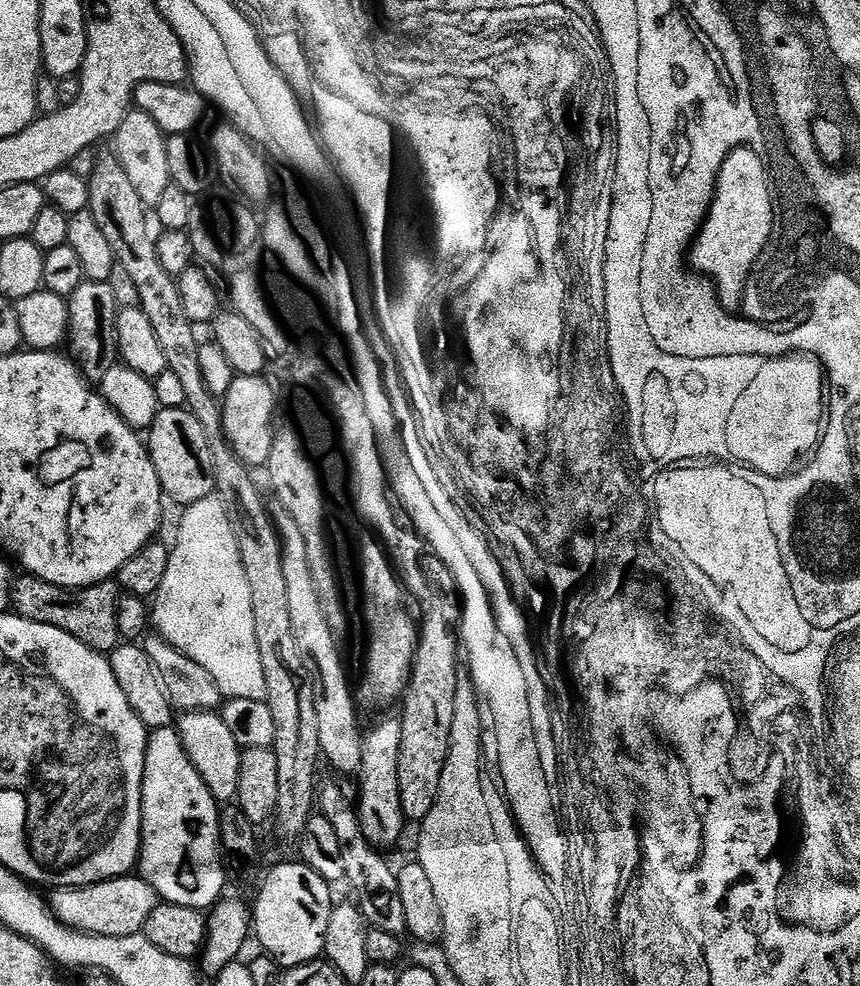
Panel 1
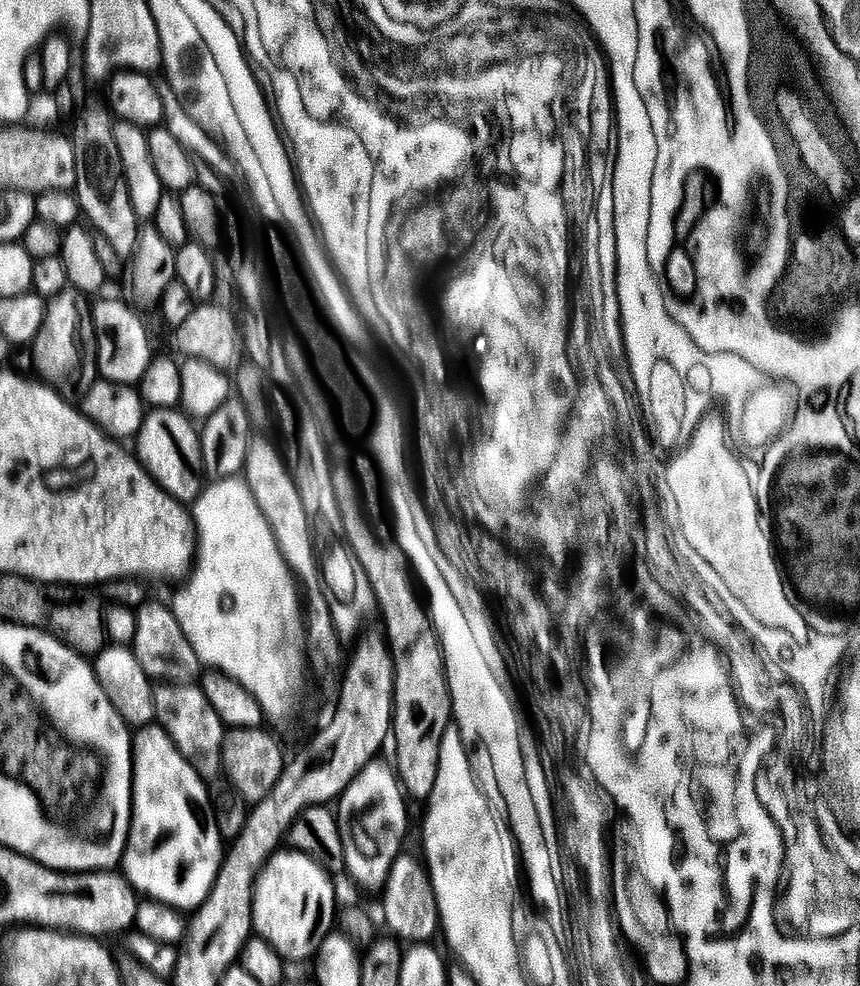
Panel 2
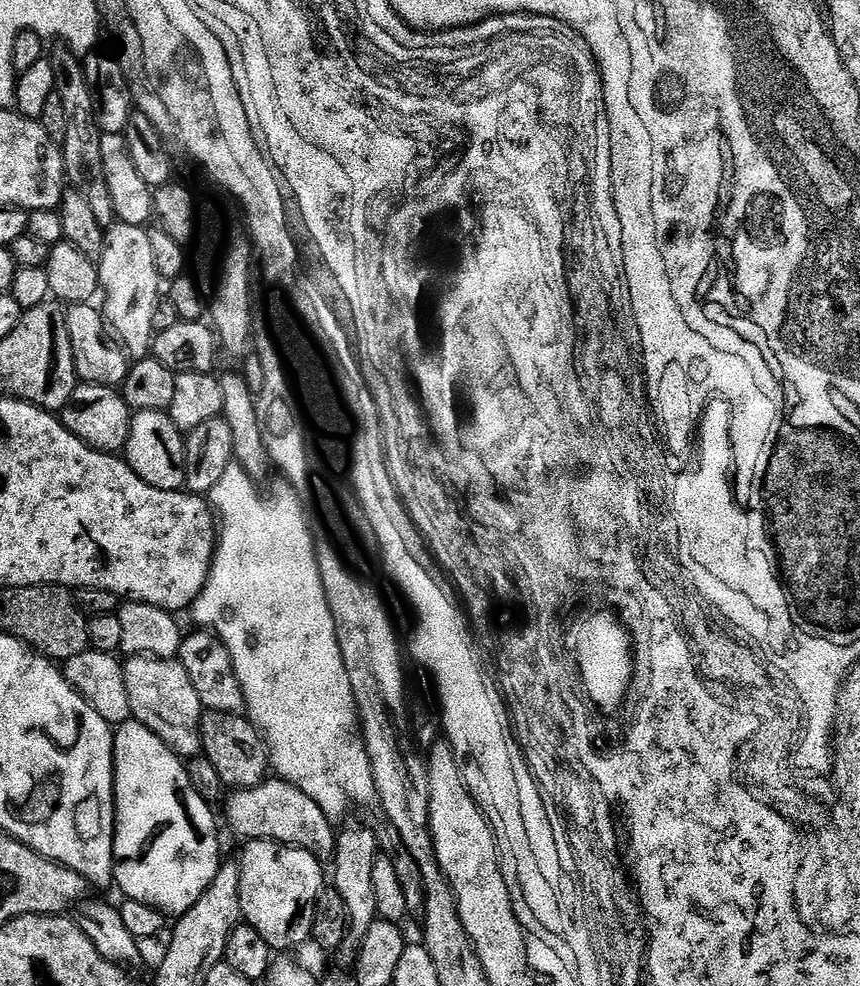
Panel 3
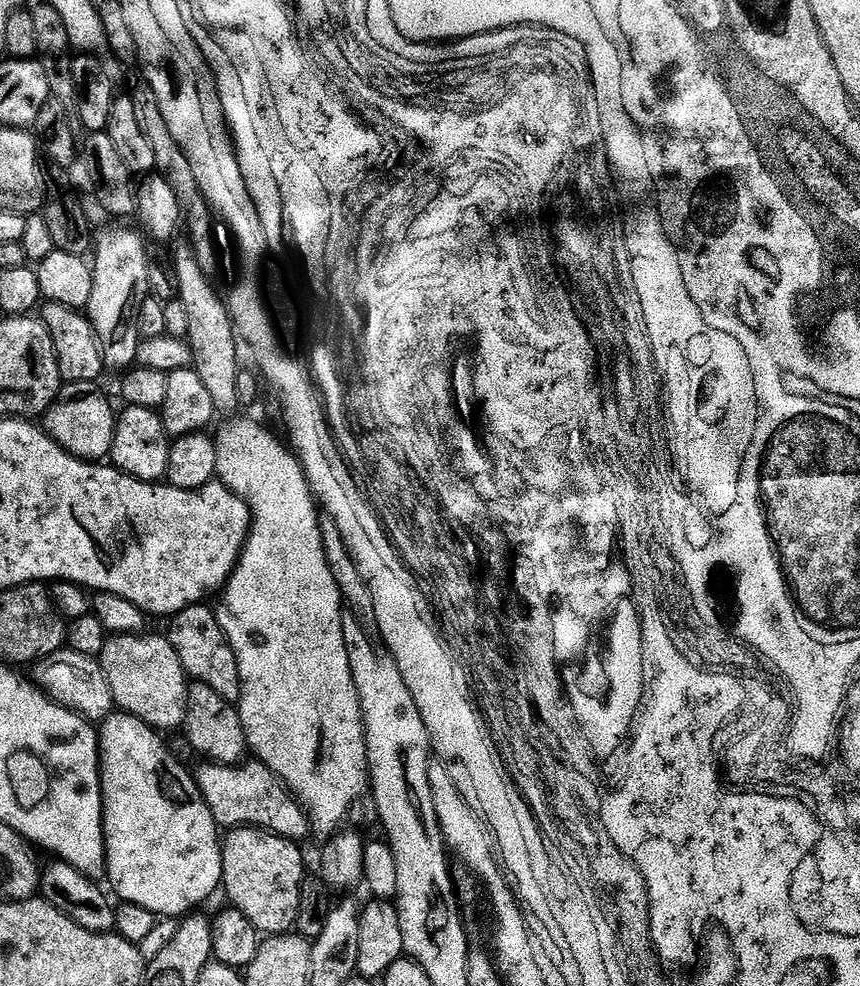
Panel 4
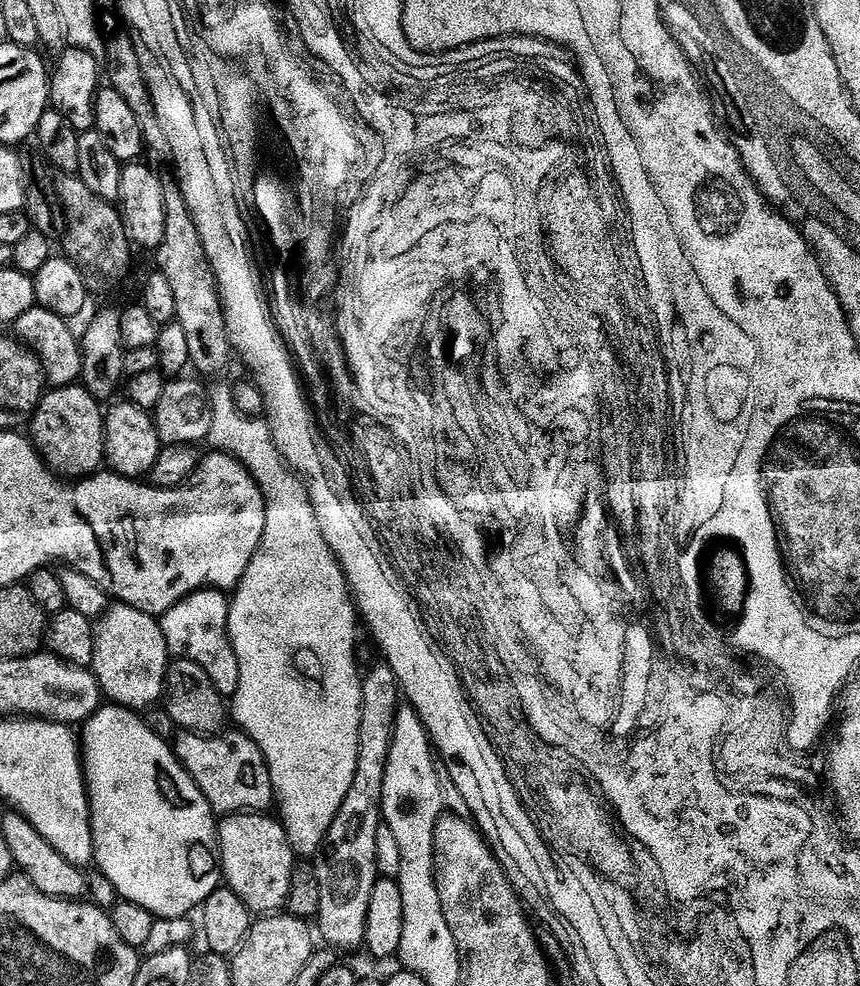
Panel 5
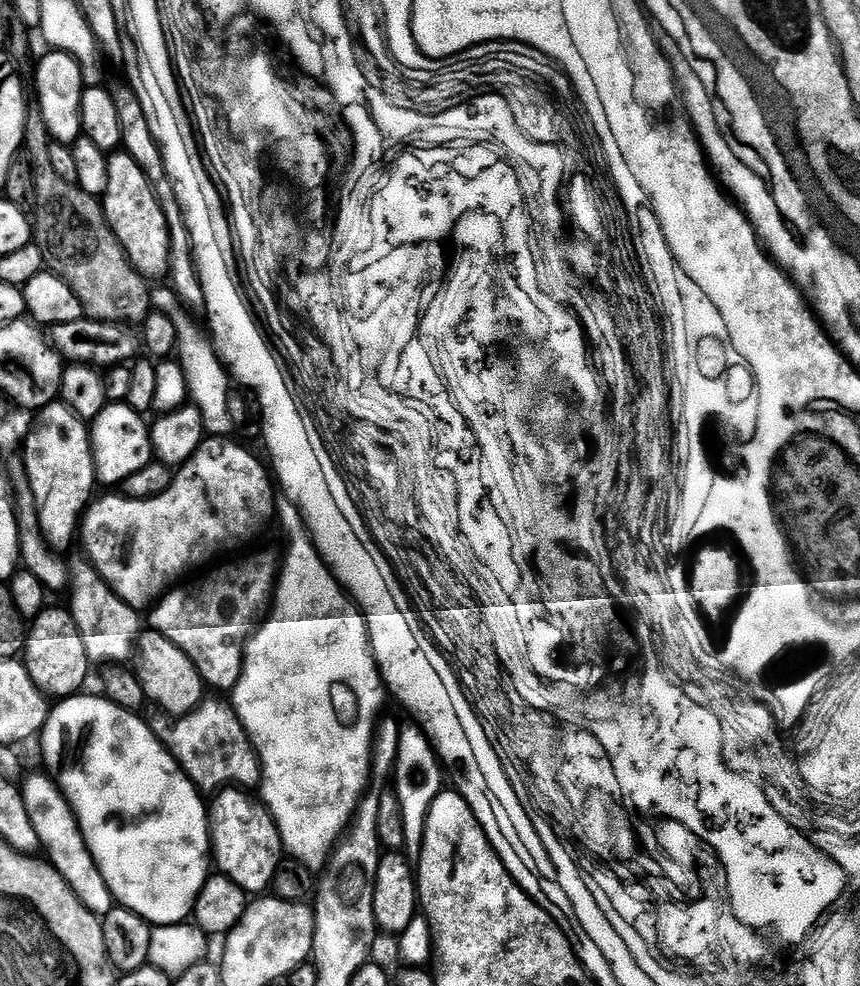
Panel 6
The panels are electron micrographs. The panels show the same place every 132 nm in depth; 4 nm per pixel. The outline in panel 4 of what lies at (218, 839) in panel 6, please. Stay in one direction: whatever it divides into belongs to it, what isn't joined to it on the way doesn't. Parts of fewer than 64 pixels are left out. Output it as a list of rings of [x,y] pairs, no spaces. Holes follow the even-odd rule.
[[[233,828],[223,837],[222,851],[224,854],[224,878],[222,892],[228,895],[227,903],[237,908],[256,928],[257,933],[269,937],[283,936],[291,933],[296,926],[300,888],[306,879],[304,873],[304,856],[300,853],[301,845],[290,841],[284,836],[275,836],[263,828]]]

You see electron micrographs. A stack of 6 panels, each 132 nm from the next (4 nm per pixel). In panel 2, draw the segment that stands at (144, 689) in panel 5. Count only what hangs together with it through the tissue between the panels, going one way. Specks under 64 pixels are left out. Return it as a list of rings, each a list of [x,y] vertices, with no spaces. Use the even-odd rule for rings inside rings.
[[[161,683],[155,689],[156,695],[156,718],[155,723],[170,734],[172,741],[178,746],[182,758],[194,766],[199,776],[205,781],[212,782],[217,775],[221,775],[224,767],[222,750],[224,749],[224,738],[226,725],[220,721],[218,714],[214,714],[214,706],[206,702],[206,694],[199,686],[187,684]]]

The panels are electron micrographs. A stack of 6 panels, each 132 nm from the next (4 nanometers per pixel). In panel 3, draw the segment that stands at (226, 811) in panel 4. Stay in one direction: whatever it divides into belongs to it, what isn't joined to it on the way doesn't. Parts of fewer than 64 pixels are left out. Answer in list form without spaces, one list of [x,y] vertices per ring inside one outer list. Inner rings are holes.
[[[279,778],[265,779],[253,788],[241,788],[231,793],[228,800],[228,824],[249,840],[272,840],[275,844],[291,844],[315,854],[321,862],[331,861],[336,850],[337,833],[332,832],[333,821],[322,814],[318,802]]]

